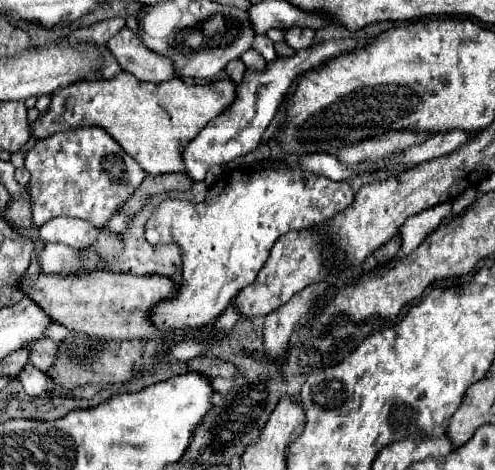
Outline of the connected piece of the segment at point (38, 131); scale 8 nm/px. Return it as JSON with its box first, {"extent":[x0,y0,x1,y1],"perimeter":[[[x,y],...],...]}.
{"extent":[31,72,235,174],"perimeter":[[[119,72],[111,80],[81,80],[81,84],[71,84],[69,88],[61,88],[61,92],[55,92],[51,96],[51,104],[47,112],[37,116],[37,120],[31,122],[31,136],[41,140],[47,138],[55,132],[65,132],[65,130],[77,130],[79,126],[99,126],[105,132],[111,134],[111,138],[123,146],[123,150],[137,160],[137,164],[147,172],[147,174],[169,174],[169,172],[185,172],[185,164],[181,158],[181,146],[189,144],[199,130],[213,120],[215,116],[221,114],[235,98],[235,84],[231,80],[217,80],[211,84],[193,84],[187,86],[181,78],[173,78],[161,84],[153,82],[139,82],[133,74],[129,72]]]}

